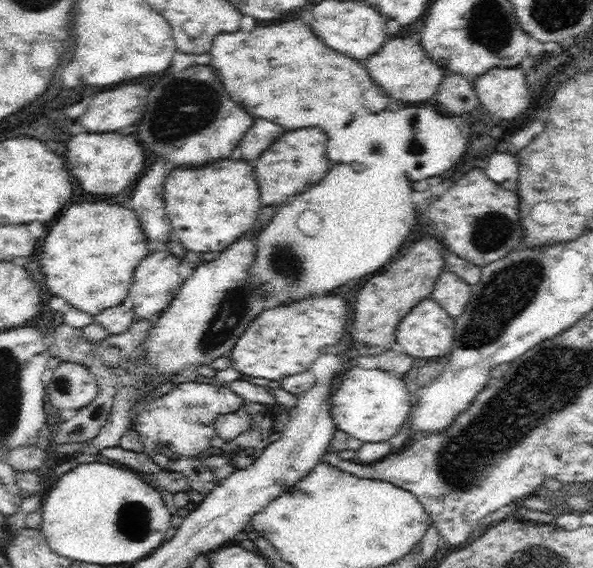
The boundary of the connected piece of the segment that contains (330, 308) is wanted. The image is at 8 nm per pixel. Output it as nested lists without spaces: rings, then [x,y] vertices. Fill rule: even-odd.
[[[312,296],[300,302],[278,304],[264,310],[241,332],[229,352],[231,368],[249,377],[281,382],[294,372],[304,372],[310,364],[342,338],[346,328],[348,306],[340,296]]]

